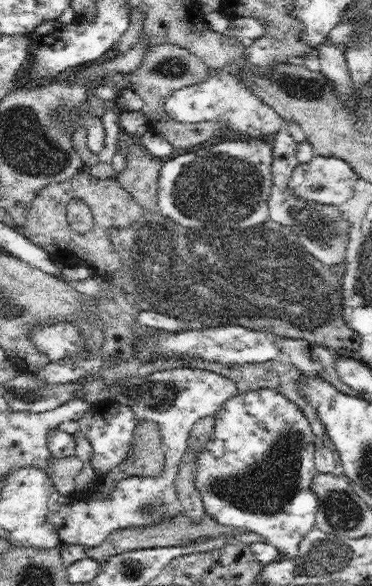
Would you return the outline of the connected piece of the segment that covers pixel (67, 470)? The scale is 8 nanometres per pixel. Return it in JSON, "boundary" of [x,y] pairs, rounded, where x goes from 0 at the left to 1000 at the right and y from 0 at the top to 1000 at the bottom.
{"boundary":[[[202,775],[191,780],[169,780],[153,783],[134,776],[132,783],[132,809],[126,809],[153,840],[164,846],[185,846],[202,843],[202,814],[218,805],[228,790],[212,783]]]}

